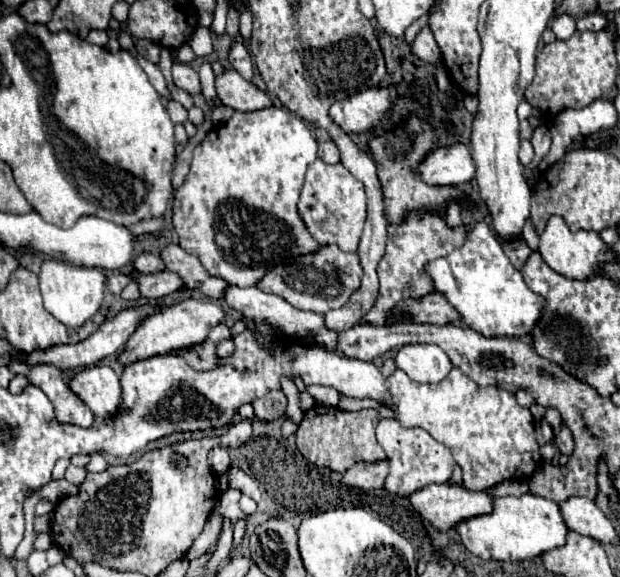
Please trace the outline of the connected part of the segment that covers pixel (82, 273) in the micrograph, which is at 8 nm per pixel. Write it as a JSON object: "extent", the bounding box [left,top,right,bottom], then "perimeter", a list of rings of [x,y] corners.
{"extent":[39,260,105,328],"perimeter":[[[45,260],[39,272],[39,286],[41,286],[45,310],[65,326],[77,328],[77,326],[83,326],[83,322],[87,322],[101,308],[105,274],[101,268],[85,268],[85,266],[73,266],[61,260]]]}

